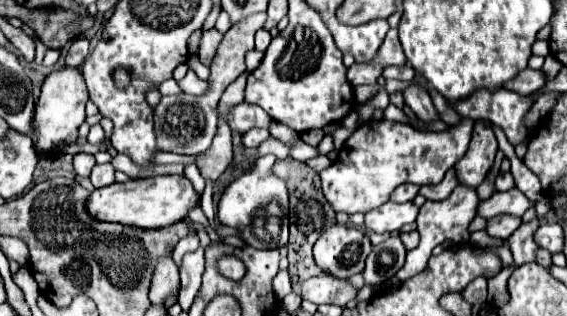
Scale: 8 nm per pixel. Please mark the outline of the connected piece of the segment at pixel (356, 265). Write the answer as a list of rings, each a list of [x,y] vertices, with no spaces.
[[[341,224],[325,228],[313,246],[315,262],[327,274],[345,280],[357,272],[363,272],[369,252],[369,236],[361,228]]]

